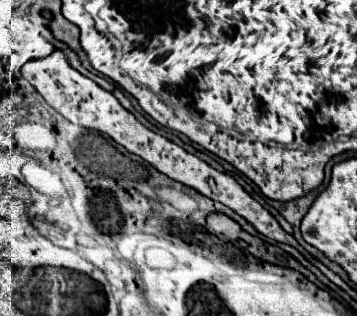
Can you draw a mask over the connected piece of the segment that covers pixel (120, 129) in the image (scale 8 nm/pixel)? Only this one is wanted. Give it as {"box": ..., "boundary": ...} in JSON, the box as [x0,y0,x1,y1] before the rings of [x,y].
{"box":[21,50,299,246],"boundary":[[[53,50],[47,58],[37,58],[37,60],[29,60],[23,68],[21,68],[23,78],[45,98],[45,102],[49,106],[53,106],[61,116],[65,116],[69,122],[79,124],[83,128],[91,128],[97,130],[109,138],[113,138],[117,144],[125,146],[129,152],[141,156],[145,162],[149,162],[151,166],[155,166],[159,172],[163,172],[165,176],[169,176],[171,180],[177,180],[189,188],[195,188],[197,192],[201,192],[203,196],[209,196],[211,200],[217,200],[229,208],[233,208],[239,216],[247,218],[263,236],[273,238],[277,242],[285,242],[291,246],[299,246],[299,242],[287,234],[279,222],[275,220],[275,216],[271,212],[267,212],[255,198],[251,198],[233,176],[223,174],[215,168],[211,168],[207,162],[203,162],[201,158],[197,158],[195,154],[189,154],[187,150],[183,150],[181,146],[177,146],[175,142],[167,140],[161,134],[151,132],[149,128],[145,128],[129,110],[125,110],[119,100],[103,90],[101,86],[97,86],[93,80],[89,80],[87,76],[83,76],[81,72],[77,72],[75,68],[69,66],[65,54],[61,50]]]}

